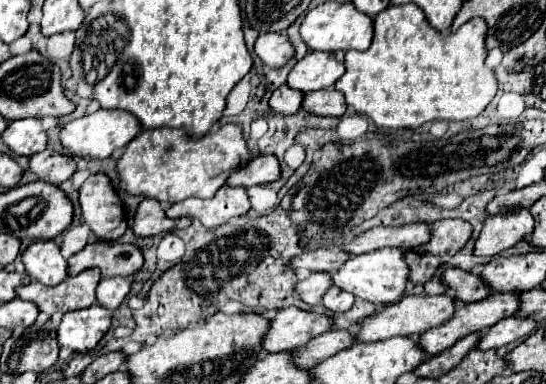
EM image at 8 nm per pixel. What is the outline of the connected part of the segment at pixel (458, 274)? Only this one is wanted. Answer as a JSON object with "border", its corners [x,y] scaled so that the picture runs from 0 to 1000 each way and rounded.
{"border":[[[819,698],[808,714],[808,729],[833,755],[833,776],[848,781],[848,786],[870,786],[870,781],[885,781],[899,766],[896,740],[885,734],[885,724],[870,708],[852,708],[844,698]]]}

